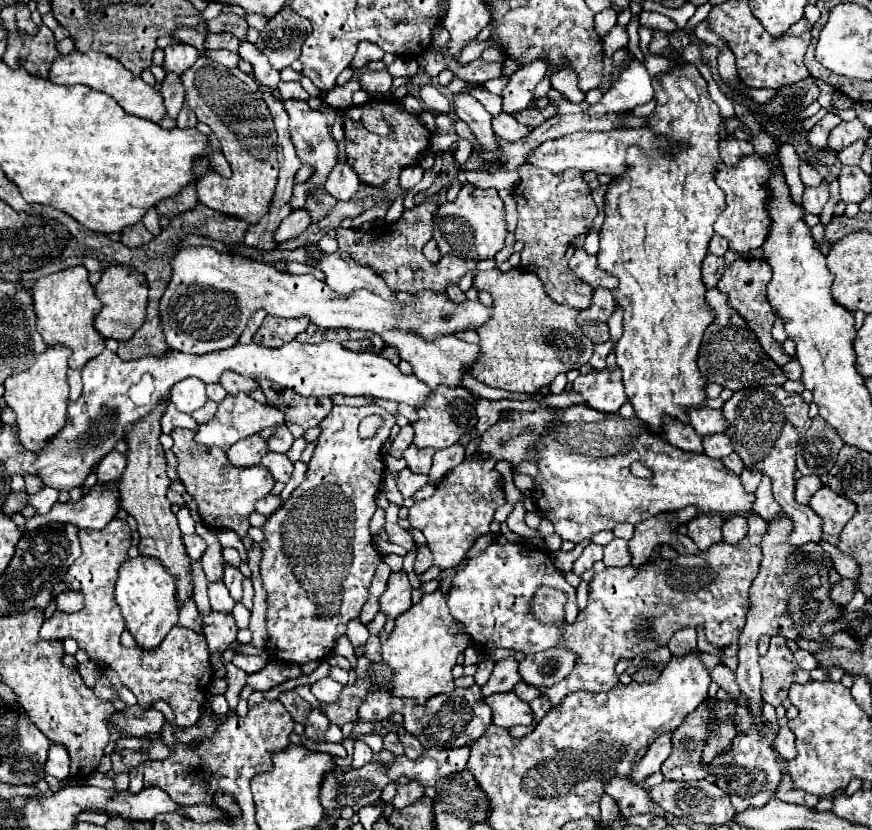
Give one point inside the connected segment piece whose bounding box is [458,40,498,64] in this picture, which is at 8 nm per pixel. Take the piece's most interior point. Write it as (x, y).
(472, 51)

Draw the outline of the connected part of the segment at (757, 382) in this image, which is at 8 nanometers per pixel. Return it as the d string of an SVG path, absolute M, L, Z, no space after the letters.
M710 288L706 294L706 302L710 308L716 310L714 322L706 328L704 342L700 346L698 366L700 372L714 384L720 384L730 390L742 390L750 386L770 386L770 384L784 384L788 378L784 370L762 350L756 334L748 328L746 320L728 306L728 296L718 288Z

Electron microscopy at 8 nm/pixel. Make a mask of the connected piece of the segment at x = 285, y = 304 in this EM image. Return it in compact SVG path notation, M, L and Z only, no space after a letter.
M188 246L182 248L174 258L172 258L172 280L162 296L160 302L160 316L162 316L162 328L166 334L166 344L172 350L182 350L188 354L208 354L214 350L224 350L230 348L238 342L242 330L246 328L248 318L256 310L266 310L272 316L282 316L282 318L296 318L296 316L308 316L316 326L324 330L338 330L338 328L348 328L348 330L370 330L374 334L382 334L386 330L406 330L422 336L424 340L434 340L440 336L452 336L456 332L464 330L478 330L490 320L492 306L484 306L482 302L452 302L446 292L438 294L434 290L422 290L422 294L414 294L408 302L400 300L384 300L378 294L372 294L368 290L354 290L354 294L340 296L330 290L324 282L316 280L314 276L292 276L292 274L282 274L274 266L256 262L250 258L244 258L240 254L226 254L218 252L210 246Z

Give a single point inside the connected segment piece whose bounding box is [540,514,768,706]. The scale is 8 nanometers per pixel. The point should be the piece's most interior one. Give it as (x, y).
(629, 611)

